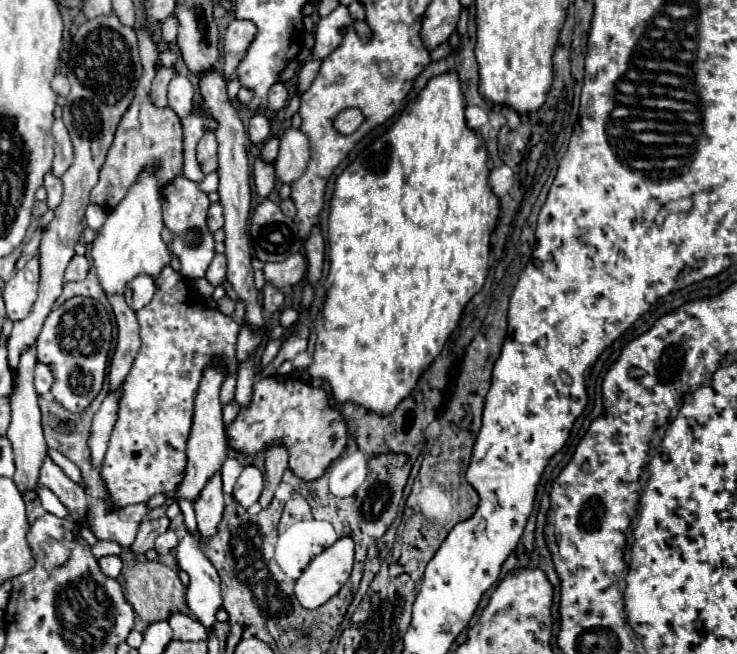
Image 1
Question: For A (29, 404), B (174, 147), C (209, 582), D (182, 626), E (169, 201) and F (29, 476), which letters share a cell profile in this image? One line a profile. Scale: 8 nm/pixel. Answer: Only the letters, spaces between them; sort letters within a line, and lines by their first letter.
A F
B
C
D
E

